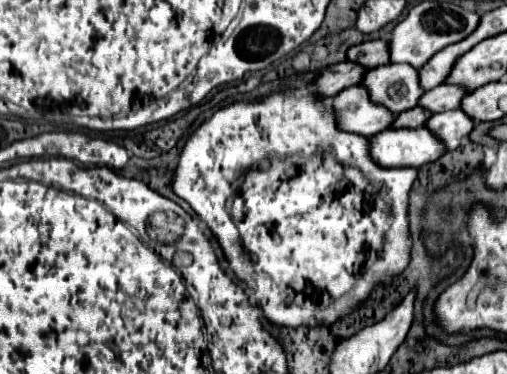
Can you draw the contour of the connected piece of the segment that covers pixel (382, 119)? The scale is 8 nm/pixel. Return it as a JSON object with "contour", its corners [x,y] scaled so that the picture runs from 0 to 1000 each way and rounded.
{"contour":[[[690,230],[659,262],[667,337],[682,353],[738,364],[773,337],[781,305],[726,262],[722,230]]]}

